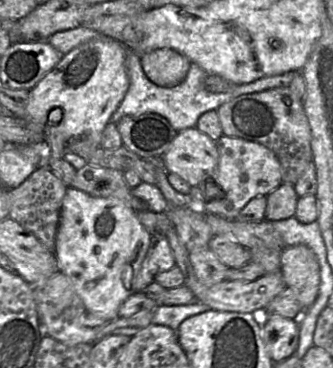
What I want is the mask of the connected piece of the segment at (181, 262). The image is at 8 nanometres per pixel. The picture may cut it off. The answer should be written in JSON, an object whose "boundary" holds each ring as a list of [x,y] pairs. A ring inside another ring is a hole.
{"boundary":[[[174,225],[169,229],[166,237],[174,254],[176,265],[184,276],[184,284],[192,290],[196,297],[196,302],[200,302],[208,306],[210,309],[240,313],[265,312],[271,300],[286,288],[280,270],[270,274],[265,274],[254,281],[224,280],[216,284],[204,284],[195,275],[190,262],[190,252],[179,237]]]}

